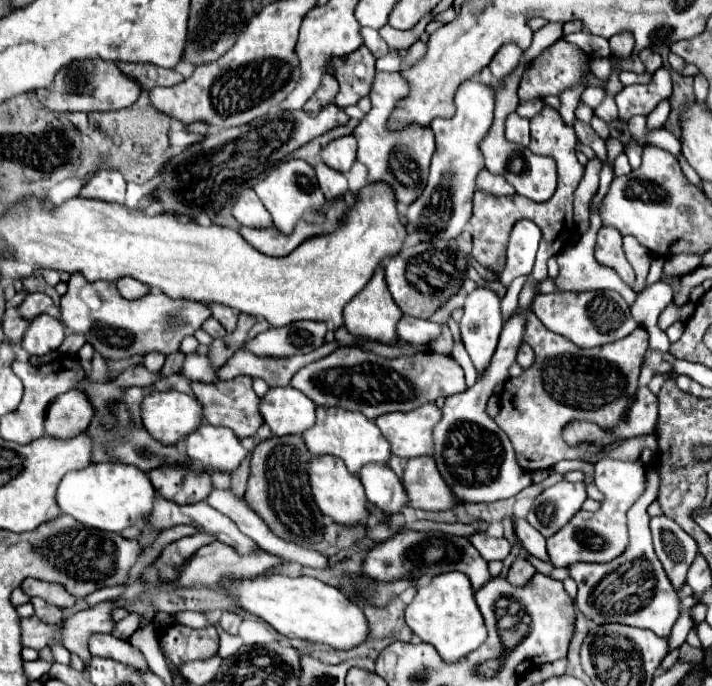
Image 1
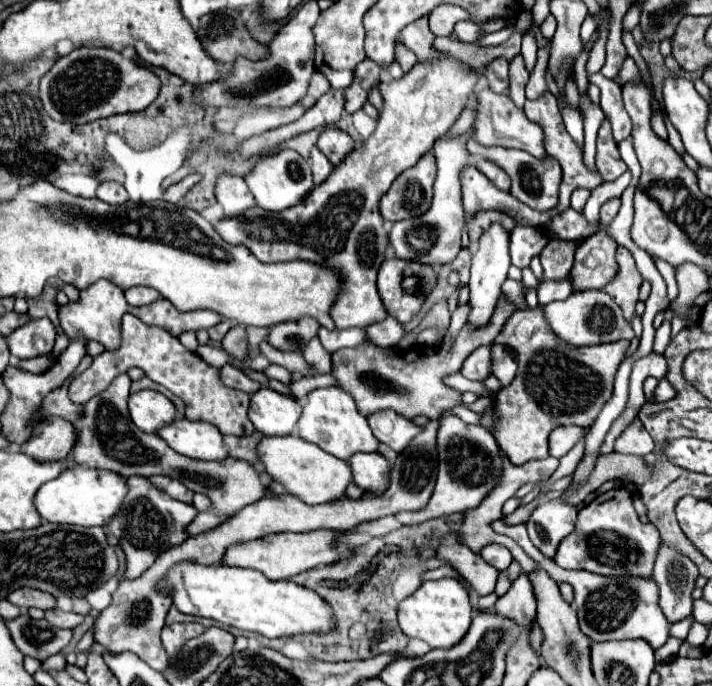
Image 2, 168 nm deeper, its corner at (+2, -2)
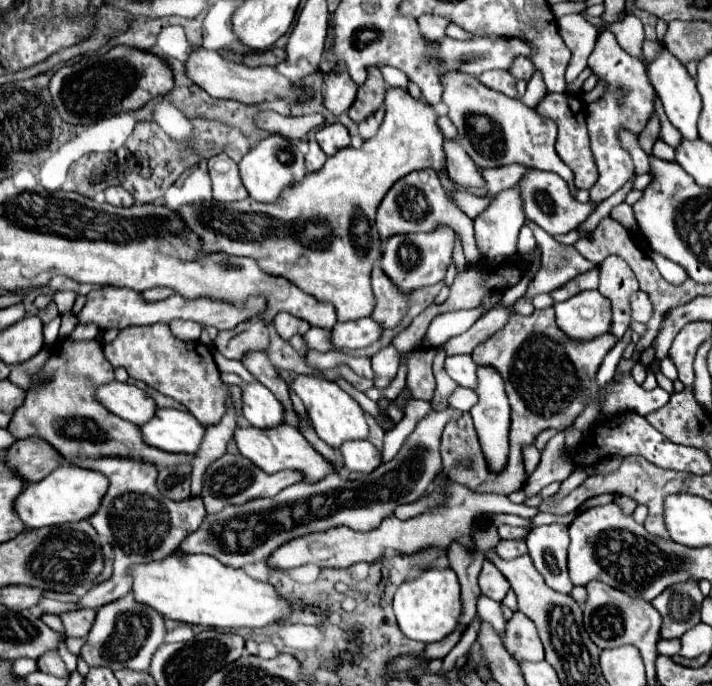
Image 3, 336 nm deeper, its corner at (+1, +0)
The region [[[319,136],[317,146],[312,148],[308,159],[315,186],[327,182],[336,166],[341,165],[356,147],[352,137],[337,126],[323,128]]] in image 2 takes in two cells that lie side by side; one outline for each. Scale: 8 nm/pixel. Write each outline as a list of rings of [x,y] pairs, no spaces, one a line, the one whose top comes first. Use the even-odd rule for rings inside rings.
[[[337,126],[323,128],[319,136],[317,149],[327,157],[335,168],[341,165],[356,147],[352,137],[348,133],[341,131]]]
[[[317,146],[311,150],[309,157],[311,163],[312,178],[315,186],[320,186],[321,183],[327,182],[332,171],[335,170],[334,165],[328,161],[327,157],[317,149]]]

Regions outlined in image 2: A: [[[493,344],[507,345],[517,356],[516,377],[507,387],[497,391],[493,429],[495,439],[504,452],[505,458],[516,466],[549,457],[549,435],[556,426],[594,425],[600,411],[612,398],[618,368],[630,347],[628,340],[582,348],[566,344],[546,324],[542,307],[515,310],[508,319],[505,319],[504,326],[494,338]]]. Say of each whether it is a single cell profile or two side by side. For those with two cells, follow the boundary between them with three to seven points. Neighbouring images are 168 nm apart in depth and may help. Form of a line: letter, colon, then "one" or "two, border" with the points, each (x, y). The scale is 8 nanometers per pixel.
A: one

